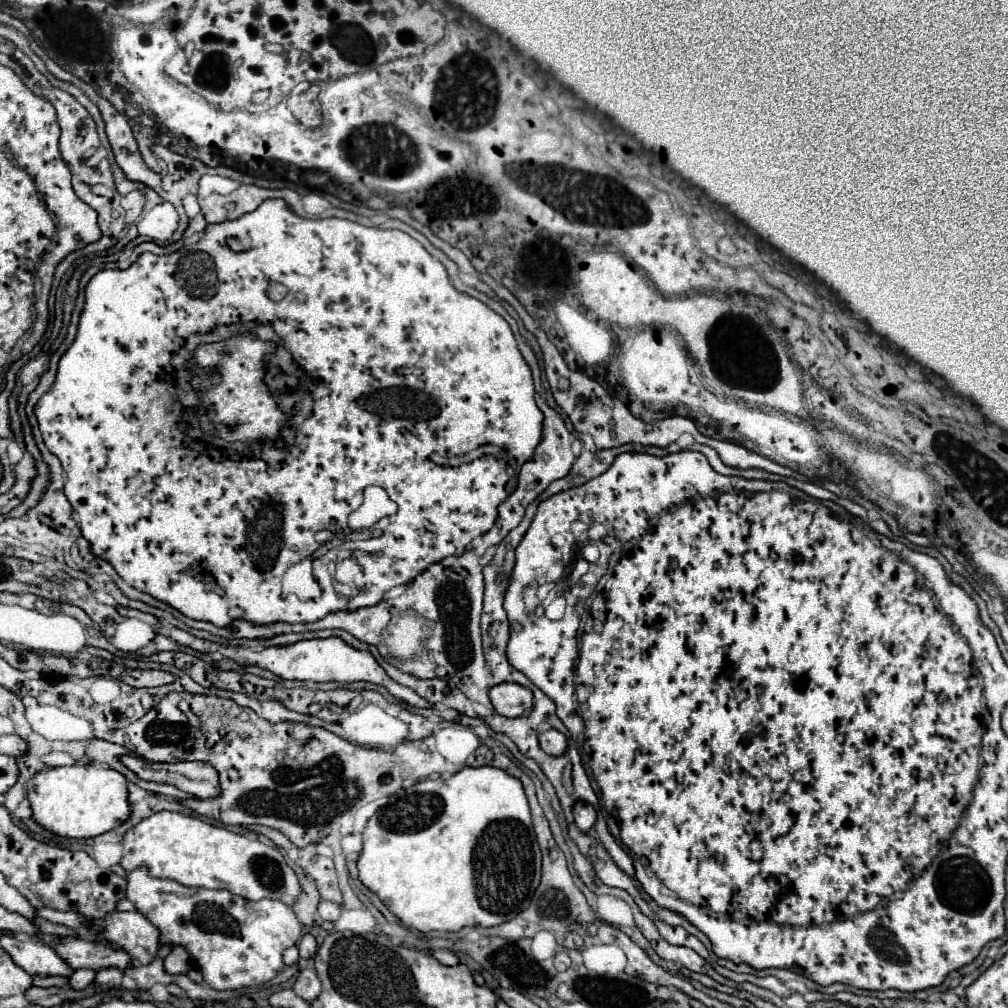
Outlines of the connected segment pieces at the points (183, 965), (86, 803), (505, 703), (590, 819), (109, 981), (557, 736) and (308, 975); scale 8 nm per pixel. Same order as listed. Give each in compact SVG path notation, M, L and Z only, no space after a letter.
M175 945L173 951L165 957L167 973L187 973L189 965L191 965L189 951L183 945Z
M69 765L51 767L27 783L27 799L33 809L33 819L45 829L61 837L97 837L117 829L131 817L127 779L119 771L101 765Z
M499 683L489 689L489 699L493 707L503 713L505 717L519 717L527 713L533 705L533 693L531 689L519 685L519 683Z
M577 801L573 805L573 817L575 817L575 823L581 831L591 831L593 825L595 825L595 809L583 801Z
M101 969L97 973L95 985L97 987L121 987L121 977L123 973L119 969Z
M547 729L547 731L539 733L539 743L541 743L541 749L551 755L563 755L567 749L565 735L557 729Z
M303 969L297 975L293 989L295 989L295 993L299 993L299 997L313 1001L317 997L317 993L321 991L321 981L313 969Z

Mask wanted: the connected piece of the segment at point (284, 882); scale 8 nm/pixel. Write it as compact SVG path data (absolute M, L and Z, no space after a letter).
M171 811L155 813L125 833L121 865L127 871L145 865L153 877L173 879L187 887L227 889L251 901L269 897L281 899L285 905L295 905L301 895L299 879L287 865L283 853L261 843L256 833L231 833L201 819Z

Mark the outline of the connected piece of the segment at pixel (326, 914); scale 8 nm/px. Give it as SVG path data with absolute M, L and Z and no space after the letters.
M321 901L319 903L319 915L325 921L337 921L341 915L341 905L337 905L333 901Z

